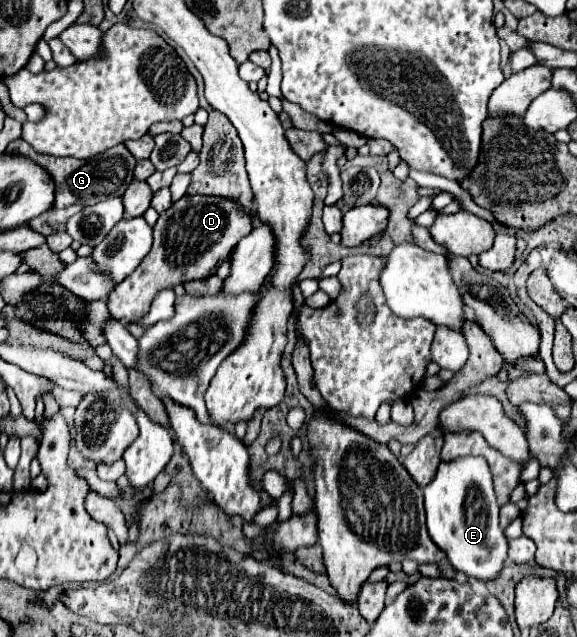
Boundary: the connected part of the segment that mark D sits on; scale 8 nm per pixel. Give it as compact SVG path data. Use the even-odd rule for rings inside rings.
M184 196L160 214L154 226L154 244L140 266L124 278L108 298L108 310L118 320L136 320L150 308L152 296L164 288L202 280L216 272L218 264L230 258L234 246L252 230L252 210L240 208L222 196Z

